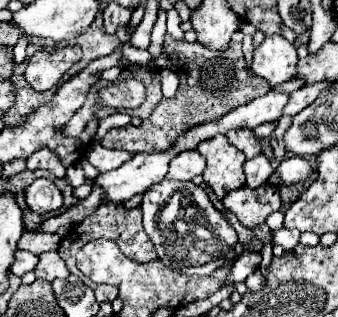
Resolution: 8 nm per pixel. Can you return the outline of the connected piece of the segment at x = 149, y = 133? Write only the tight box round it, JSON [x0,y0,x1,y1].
[102,30,270,152]

